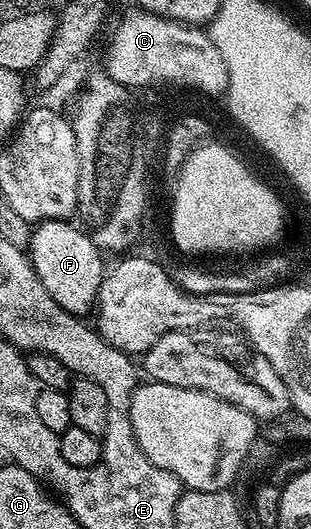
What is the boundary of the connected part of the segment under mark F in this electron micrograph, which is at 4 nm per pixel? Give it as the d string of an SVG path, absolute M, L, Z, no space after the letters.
M41 221L32 229L30 260L49 295L69 313L92 312L105 272L105 264L99 258L101 250L82 228L74 229L67 221Z

